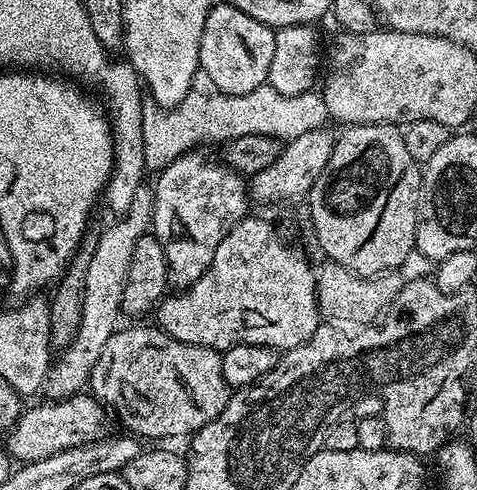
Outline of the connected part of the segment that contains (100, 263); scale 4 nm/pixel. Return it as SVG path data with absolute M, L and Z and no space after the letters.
M142 185L134 192L134 201L130 209L123 212L117 223L101 230L97 237L94 257L87 266L85 291L82 293L81 321L73 339L52 359L48 376L44 379L43 394L49 400L71 399L73 395L83 392L88 386L88 378L94 369L94 361L102 354L106 341L117 331L122 319L120 306L124 296L124 287L128 284L130 257L134 255L134 245L142 236L149 234L154 213L154 191L151 186Z

